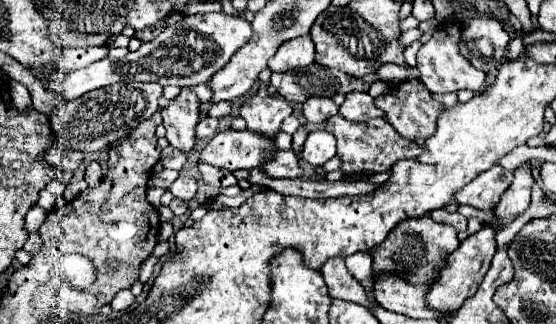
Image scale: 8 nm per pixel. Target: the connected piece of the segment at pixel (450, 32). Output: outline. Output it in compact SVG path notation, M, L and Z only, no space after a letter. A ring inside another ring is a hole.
M445 22L443 28L433 34L433 38L421 46L417 52L417 68L421 72L421 82L425 88L433 94L443 94L443 92L459 92L459 90L471 90L479 92L485 86L485 72L477 70L467 58L461 56L459 52L459 38L461 38L461 28L455 22Z

